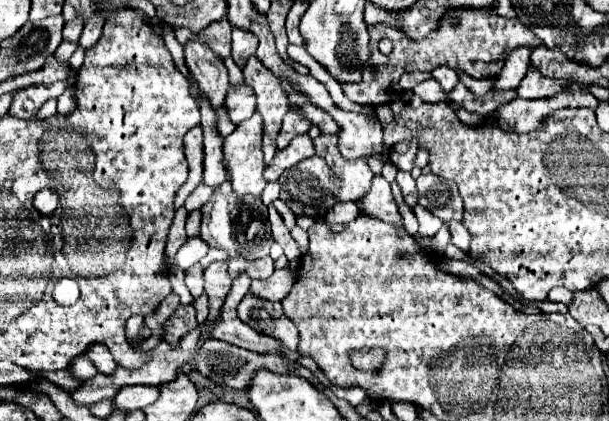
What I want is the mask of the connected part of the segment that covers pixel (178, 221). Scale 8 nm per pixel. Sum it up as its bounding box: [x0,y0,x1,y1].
[165,207,187,259]

